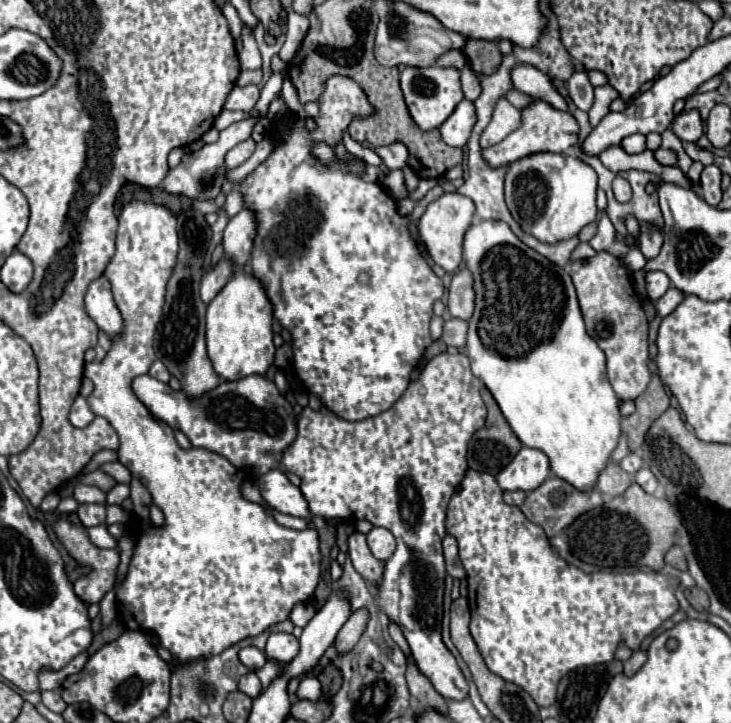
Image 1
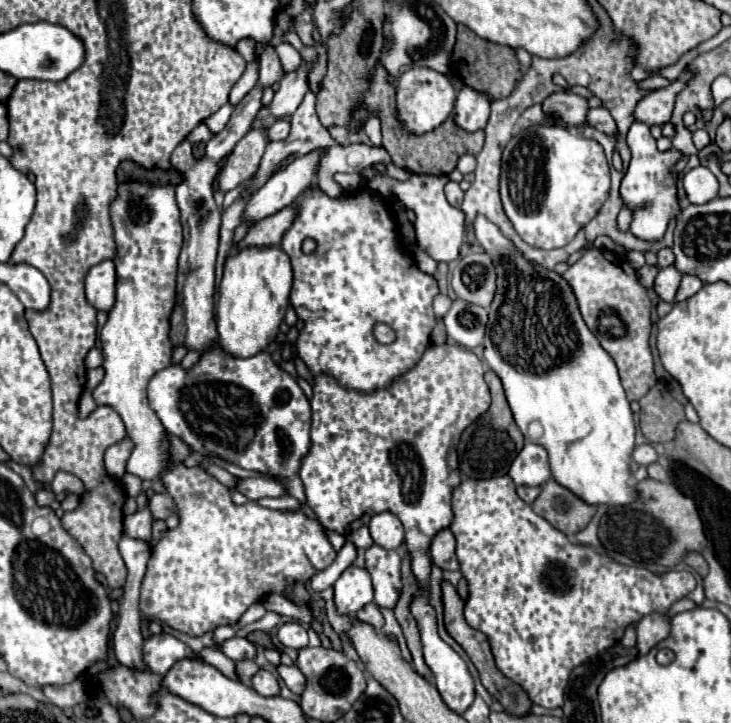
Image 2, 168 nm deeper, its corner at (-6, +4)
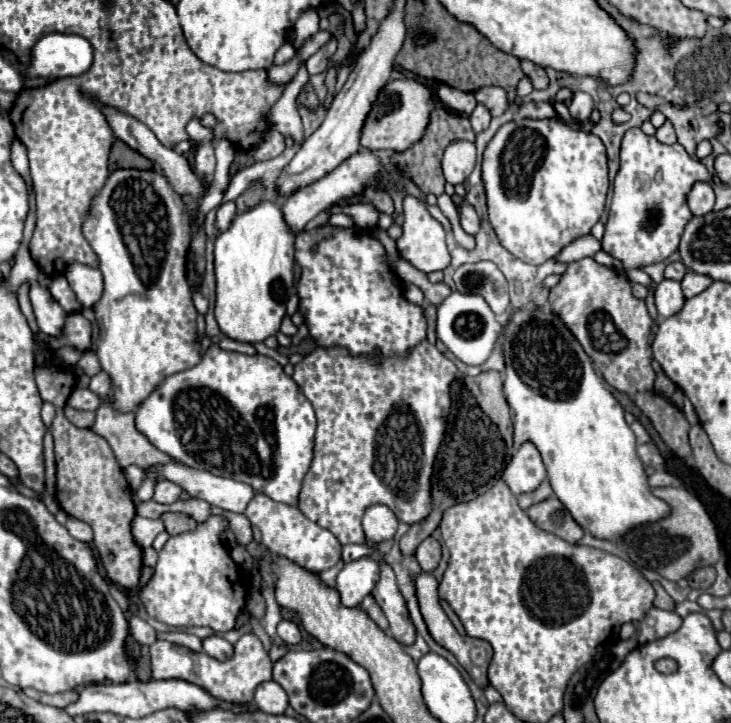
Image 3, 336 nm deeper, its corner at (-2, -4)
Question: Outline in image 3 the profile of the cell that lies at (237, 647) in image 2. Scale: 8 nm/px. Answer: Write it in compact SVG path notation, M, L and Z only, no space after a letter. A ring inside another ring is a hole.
M216 634L202 640L202 650L216 660L226 660L228 656L232 656L232 644Z

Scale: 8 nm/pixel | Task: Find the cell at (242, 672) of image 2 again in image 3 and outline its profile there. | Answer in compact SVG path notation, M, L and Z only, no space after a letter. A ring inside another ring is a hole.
M246 632L236 644L234 654L226 662L218 662L216 658L210 658L204 652L192 652L190 648L170 644L166 640L156 640L150 646L150 658L152 658L152 676L154 678L182 678L188 680L204 690L208 690L214 698L230 704L254 704L254 692L256 686L272 680L272 660L268 652L264 650L260 638L254 632Z

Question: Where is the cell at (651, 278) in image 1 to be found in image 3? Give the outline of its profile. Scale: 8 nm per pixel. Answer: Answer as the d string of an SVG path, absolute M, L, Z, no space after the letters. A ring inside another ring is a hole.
M664 280L656 286L656 308L658 308L658 314L662 318L668 318L676 312L682 310L686 298L684 298L684 292L680 288L680 282L676 280Z

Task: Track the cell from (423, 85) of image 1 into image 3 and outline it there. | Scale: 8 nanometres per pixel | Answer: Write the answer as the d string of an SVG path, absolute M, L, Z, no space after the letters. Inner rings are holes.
M390 80L378 94L376 102L372 104L364 126L362 126L362 136L360 136L360 146L368 150L394 150L394 152L404 152L410 148L414 142L420 140L428 116L434 108L434 96L432 92L420 84L418 80Z

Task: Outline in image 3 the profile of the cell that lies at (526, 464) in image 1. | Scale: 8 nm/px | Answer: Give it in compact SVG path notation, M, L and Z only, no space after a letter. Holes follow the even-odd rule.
M524 442L506 466L506 484L514 494L534 492L546 478L540 452L532 442Z

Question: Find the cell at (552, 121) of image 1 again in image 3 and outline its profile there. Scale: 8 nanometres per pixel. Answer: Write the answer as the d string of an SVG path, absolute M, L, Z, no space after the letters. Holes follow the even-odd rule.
M576 92L574 94L574 102L570 102L568 110L570 110L570 114L576 120L588 120L590 114L592 114L592 110L594 110L594 100L586 92Z

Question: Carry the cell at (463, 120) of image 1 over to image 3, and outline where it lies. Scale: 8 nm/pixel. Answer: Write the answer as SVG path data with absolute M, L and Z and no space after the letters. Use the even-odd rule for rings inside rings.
M478 104L476 108L474 108L474 112L470 114L470 122L472 122L472 128L474 128L474 132L476 134L480 134L480 132L484 132L488 126L490 126L490 110L484 106L484 104Z

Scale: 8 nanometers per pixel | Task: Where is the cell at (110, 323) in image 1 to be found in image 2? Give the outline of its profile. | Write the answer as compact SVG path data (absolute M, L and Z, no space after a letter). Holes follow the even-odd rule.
M104 260L90 268L86 276L86 300L102 312L110 312L116 302L116 266Z

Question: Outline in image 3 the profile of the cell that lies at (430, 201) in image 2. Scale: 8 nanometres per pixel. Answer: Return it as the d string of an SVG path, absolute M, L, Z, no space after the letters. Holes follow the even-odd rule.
M412 196L404 198L404 224L402 224L402 236L396 240L396 248L400 258L410 262L414 268L418 268L424 274L430 274L434 270L444 270L450 264L444 228L440 226L438 220L430 216L426 204Z

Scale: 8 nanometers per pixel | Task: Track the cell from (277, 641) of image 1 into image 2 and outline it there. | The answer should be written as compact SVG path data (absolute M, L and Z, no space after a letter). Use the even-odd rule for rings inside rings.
M286 622L278 628L278 640L286 646L286 648L306 648L308 646L308 634L306 628L300 622Z

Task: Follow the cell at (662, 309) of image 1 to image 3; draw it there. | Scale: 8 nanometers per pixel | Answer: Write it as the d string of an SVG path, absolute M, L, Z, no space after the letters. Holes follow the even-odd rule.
M688 272L682 280L682 290L684 290L684 296L686 298L692 298L696 294L700 294L702 290L706 290L708 286L712 284L712 278L706 276L706 274L698 274L698 272Z

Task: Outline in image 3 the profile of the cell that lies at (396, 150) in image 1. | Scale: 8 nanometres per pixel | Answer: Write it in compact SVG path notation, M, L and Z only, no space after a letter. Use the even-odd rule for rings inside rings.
M224 202L218 206L216 212L216 228L224 230L228 228L228 224L232 222L232 216L236 216L236 204L234 202Z

